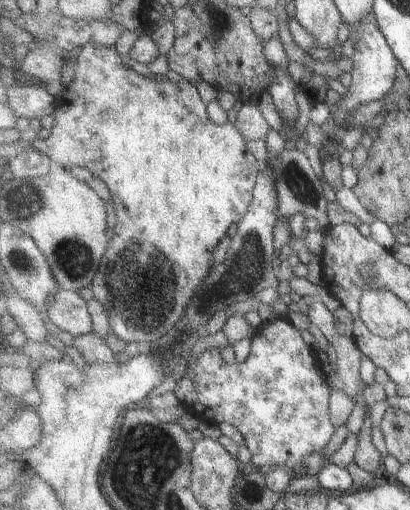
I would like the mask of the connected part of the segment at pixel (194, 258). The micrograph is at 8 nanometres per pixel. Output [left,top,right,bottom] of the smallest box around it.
[29,43,265,346]

